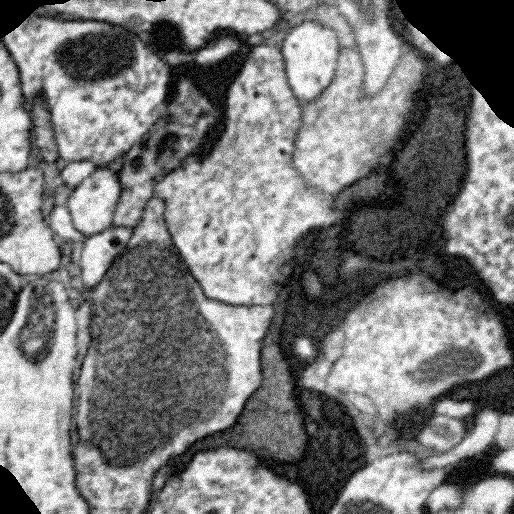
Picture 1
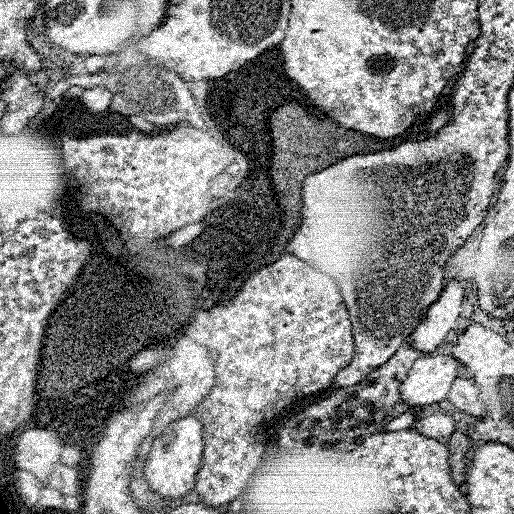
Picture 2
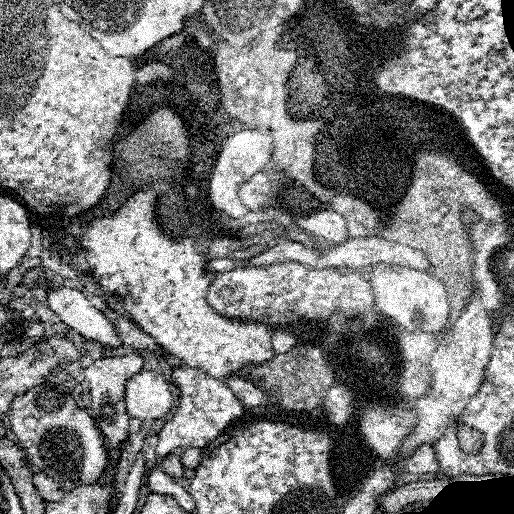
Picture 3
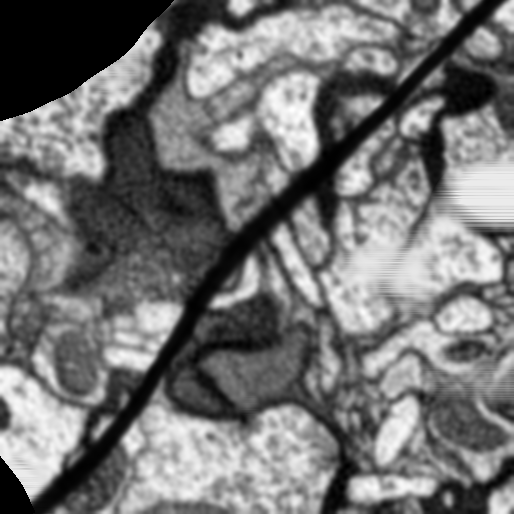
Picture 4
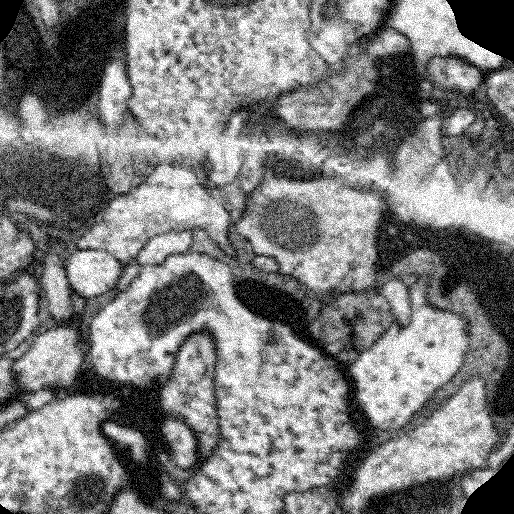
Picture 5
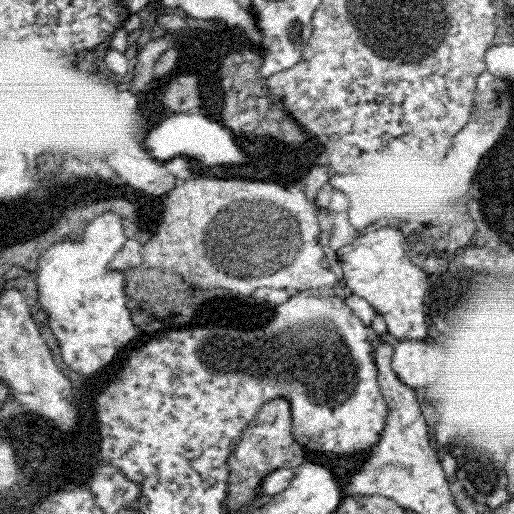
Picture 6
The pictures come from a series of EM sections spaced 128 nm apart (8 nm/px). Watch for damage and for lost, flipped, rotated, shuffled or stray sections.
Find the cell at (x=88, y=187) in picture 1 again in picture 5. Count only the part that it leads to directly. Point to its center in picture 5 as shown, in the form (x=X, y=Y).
(x=90, y=273)

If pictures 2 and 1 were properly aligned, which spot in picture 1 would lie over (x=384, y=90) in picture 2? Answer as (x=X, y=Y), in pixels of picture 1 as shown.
(x=207, y=488)

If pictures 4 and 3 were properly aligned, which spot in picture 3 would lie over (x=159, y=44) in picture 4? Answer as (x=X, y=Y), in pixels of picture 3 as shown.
(x=513, y=182)

